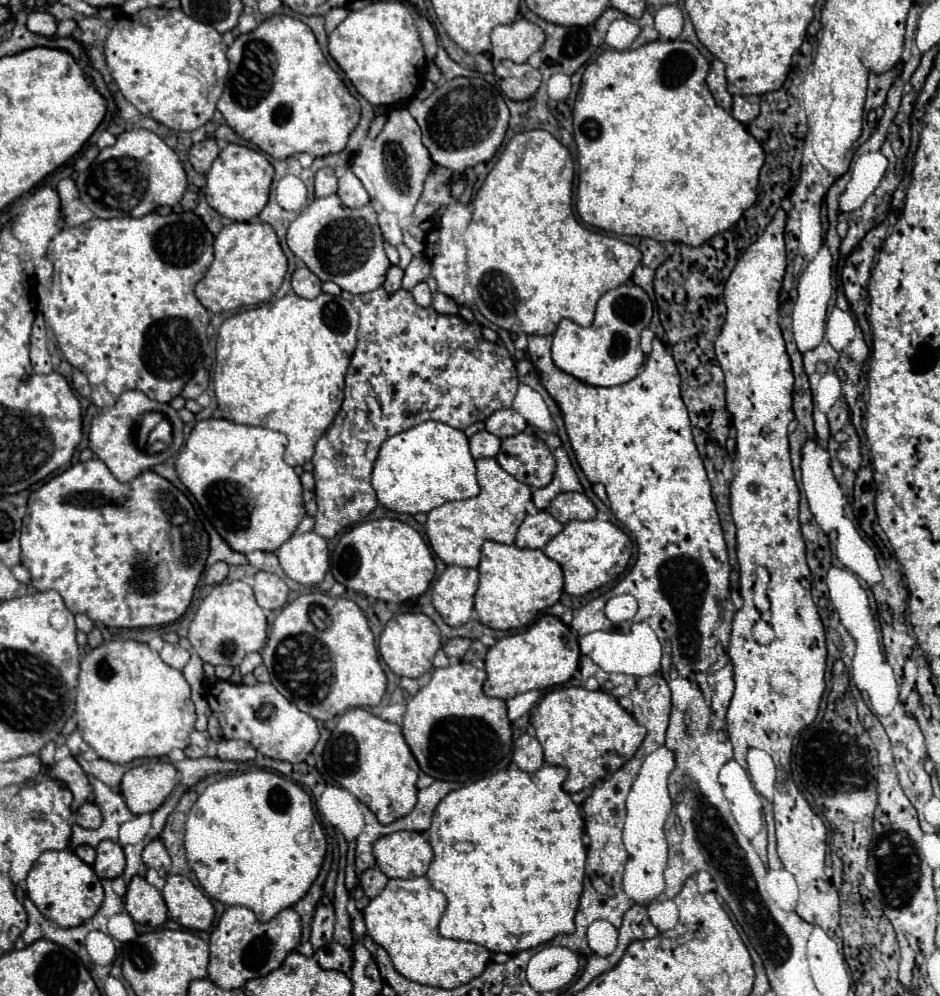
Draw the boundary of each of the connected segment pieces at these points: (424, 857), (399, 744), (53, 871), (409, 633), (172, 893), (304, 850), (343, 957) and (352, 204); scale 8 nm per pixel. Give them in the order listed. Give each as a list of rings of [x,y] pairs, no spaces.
[[[395,832],[375,842],[373,856],[389,878],[417,878],[425,876],[433,850],[419,832]]]
[[[353,708],[339,718],[327,740],[323,760],[329,776],[369,806],[381,824],[391,824],[413,810],[419,766],[397,724],[385,722],[363,708]]]
[[[45,850],[45,854],[37,858],[31,872],[27,874],[25,884],[27,894],[39,908],[39,912],[61,928],[79,926],[81,922],[91,918],[103,902],[101,880],[93,872],[93,868],[79,860],[71,850]]]
[[[401,614],[391,618],[379,636],[379,654],[395,676],[419,678],[433,670],[433,656],[441,648],[441,636],[435,622],[425,614]]]
[[[167,876],[163,898],[171,918],[183,928],[207,930],[213,924],[215,910],[211,900],[187,876]]]
[[[249,770],[249,772],[243,772],[243,774],[235,774],[235,776],[227,776],[227,778],[221,778],[213,784],[209,784],[205,788],[205,792],[199,796],[199,800],[193,804],[193,808],[189,810],[189,816],[187,816],[187,824],[185,824],[185,850],[187,850],[187,860],[189,860],[189,866],[191,870],[195,872],[201,888],[215,900],[223,902],[223,904],[229,904],[229,906],[245,906],[249,910],[253,910],[257,914],[257,918],[261,922],[267,922],[271,920],[277,912],[281,912],[283,908],[291,908],[295,902],[299,902],[307,890],[311,888],[313,880],[315,880],[321,870],[324,857],[326,854],[327,842],[325,832],[313,812],[313,802],[309,798],[309,794],[299,786],[295,784],[293,780],[285,778],[285,776],[279,776],[275,772],[269,772],[269,770]]]
[[[329,942],[327,946],[319,948],[315,952],[315,958],[319,962],[319,966],[323,970],[339,970],[339,972],[349,972],[353,958],[351,958],[351,950],[337,944],[337,942]]]
[[[347,170],[339,178],[339,190],[337,190],[337,194],[343,200],[343,204],[349,206],[349,208],[361,208],[361,206],[369,204],[367,190],[363,188],[361,180],[351,170]]]

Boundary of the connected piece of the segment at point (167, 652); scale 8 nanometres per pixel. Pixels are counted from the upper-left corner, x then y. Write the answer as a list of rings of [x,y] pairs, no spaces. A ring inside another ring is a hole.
[[[169,642],[161,648],[159,654],[161,654],[163,662],[169,664],[171,668],[175,668],[175,670],[183,670],[185,664],[189,662],[189,658],[191,658],[191,652],[189,650],[181,648],[179,644],[169,644]]]

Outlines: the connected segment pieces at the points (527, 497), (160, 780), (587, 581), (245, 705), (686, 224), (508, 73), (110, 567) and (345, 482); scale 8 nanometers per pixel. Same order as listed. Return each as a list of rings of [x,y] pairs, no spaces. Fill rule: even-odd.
[[[479,458],[475,460],[475,466],[477,466],[477,472],[483,472],[483,474],[477,474],[479,488],[481,488],[479,496],[469,498],[469,500],[459,500],[459,502],[445,502],[443,506],[428,513],[427,521],[424,524],[425,533],[435,555],[441,558],[445,564],[477,568],[483,542],[494,540],[502,544],[513,544],[516,532],[527,516],[526,506],[532,498],[527,484],[523,484],[513,478],[511,474],[507,474],[493,458]]]
[[[169,762],[139,764],[125,772],[121,794],[133,814],[155,812],[171,794],[177,782],[177,770]]]
[[[599,520],[567,522],[563,530],[543,548],[543,552],[563,568],[565,592],[571,596],[583,596],[615,580],[627,568],[631,550],[633,544],[621,528],[617,528],[611,522],[599,522]]]
[[[219,680],[213,686],[215,698],[219,702],[217,710],[217,720],[223,728],[225,738],[239,738],[257,748],[263,756],[269,756],[273,760],[285,760],[291,764],[303,762],[307,754],[313,750],[313,746],[319,740],[319,730],[317,722],[297,710],[295,704],[291,704],[283,694],[273,684],[255,684],[255,686],[245,686],[245,684],[229,684]]]
[[[657,40],[657,42],[643,44],[643,46],[635,48],[635,50],[623,50],[623,52],[619,52],[619,50],[605,50],[595,62],[591,62],[591,64],[587,66],[587,70],[585,70],[585,74],[583,74],[583,82],[581,82],[581,92],[579,92],[579,96],[577,96],[577,100],[575,100],[575,108],[573,108],[573,130],[575,130],[575,144],[577,149],[577,188],[575,205],[577,213],[584,223],[600,231],[612,232],[617,235],[641,236],[653,238],[653,240],[657,240],[657,242],[683,242],[683,244],[687,244],[687,246],[701,246],[701,244],[705,244],[711,236],[729,230],[729,228],[741,218],[741,214],[755,202],[755,196],[757,196],[757,182],[759,182],[759,170],[761,170],[763,160],[765,160],[763,148],[761,148],[761,146],[755,142],[755,138],[741,126],[741,122],[737,122],[729,112],[725,112],[723,108],[719,108],[719,106],[715,104],[715,100],[713,100],[713,96],[711,96],[711,92],[709,92],[709,88],[707,88],[707,82],[705,82],[707,74],[709,74],[709,62],[707,62],[707,58],[705,58],[691,42],[681,42],[681,40],[671,40],[671,42],[659,42],[659,40]]]
[[[499,62],[495,66],[495,78],[499,88],[507,94],[511,100],[529,100],[537,88],[541,86],[541,72],[533,66],[515,64],[515,62]]]
[[[87,460],[87,462],[77,462],[65,472],[53,476],[49,482],[45,482],[39,490],[31,492],[29,498],[29,510],[23,520],[23,534],[21,534],[21,564],[31,572],[31,584],[35,590],[57,590],[61,598],[65,600],[65,606],[77,614],[87,614],[91,620],[103,622],[105,626],[113,628],[143,628],[143,626],[163,626],[169,622],[175,622],[177,618],[183,616],[193,598],[197,580],[205,568],[209,552],[209,536],[203,530],[203,524],[197,520],[197,514],[187,500],[185,494],[181,494],[171,482],[155,474],[153,470],[141,472],[133,482],[119,482],[101,460]]]
[[[377,288],[373,292],[353,296],[353,306],[361,316],[361,322],[357,348],[345,376],[345,400],[333,424],[317,442],[313,456],[315,498],[319,506],[313,530],[327,540],[339,534],[345,524],[365,518],[377,506],[377,498],[371,488],[371,470],[377,452],[387,438],[427,420],[437,420],[465,430],[467,426],[485,420],[495,410],[507,408],[519,386],[509,352],[505,346],[487,342],[481,336],[479,322],[467,324],[461,316],[443,316],[433,308],[421,308],[407,290],[397,290],[389,296],[383,288]]]

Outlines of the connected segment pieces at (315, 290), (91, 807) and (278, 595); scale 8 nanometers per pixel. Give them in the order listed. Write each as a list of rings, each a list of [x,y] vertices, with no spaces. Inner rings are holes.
[[[299,266],[295,272],[293,272],[293,278],[291,278],[291,288],[297,296],[301,298],[315,298],[321,294],[321,280],[307,268],[307,266]]]
[[[85,802],[75,814],[73,814],[73,822],[79,824],[81,828],[89,828],[95,830],[97,826],[101,826],[101,812],[93,802]]]
[[[257,572],[255,574],[255,584],[253,584],[253,592],[255,592],[255,600],[261,608],[265,610],[277,610],[283,608],[287,602],[287,594],[289,588],[287,584],[271,572]]]

